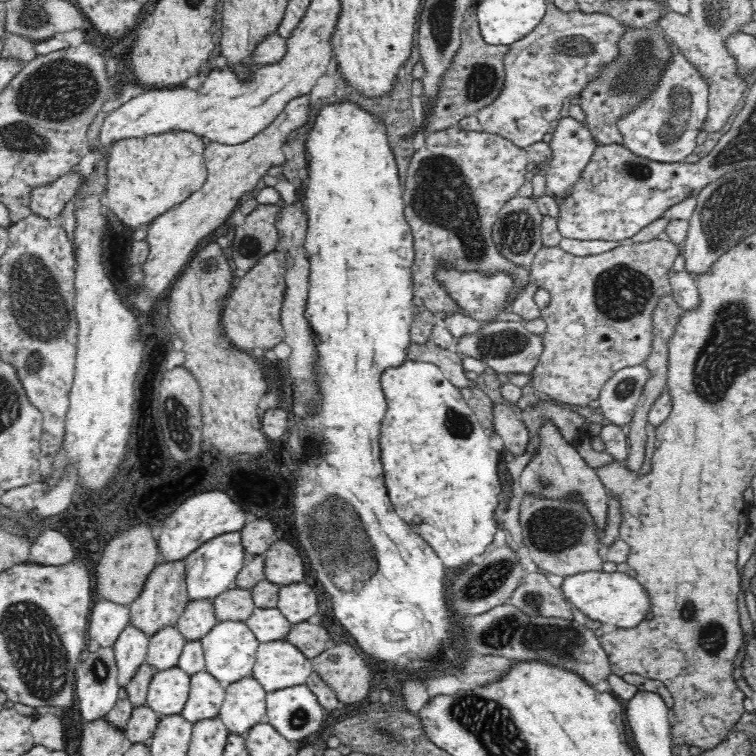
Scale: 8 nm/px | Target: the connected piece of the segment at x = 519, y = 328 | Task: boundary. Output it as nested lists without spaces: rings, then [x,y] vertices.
[[[500,319],[484,323],[471,333],[464,333],[458,338],[455,349],[462,357],[476,358],[483,362],[484,366],[493,368],[496,373],[532,373],[542,352],[542,341],[540,335],[525,328],[525,323]]]

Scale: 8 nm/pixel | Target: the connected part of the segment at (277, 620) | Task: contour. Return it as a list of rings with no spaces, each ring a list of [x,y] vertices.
[[[255,608],[245,623],[259,644],[286,639],[292,626],[277,608]]]

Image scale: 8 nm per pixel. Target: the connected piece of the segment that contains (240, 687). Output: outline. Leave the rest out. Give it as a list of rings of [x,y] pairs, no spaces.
[[[251,675],[225,687],[225,695],[219,718],[229,734],[245,738],[250,728],[268,722],[266,692]]]

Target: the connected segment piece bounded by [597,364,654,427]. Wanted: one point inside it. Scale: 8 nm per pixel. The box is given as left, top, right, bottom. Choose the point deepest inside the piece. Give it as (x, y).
(618, 400)

